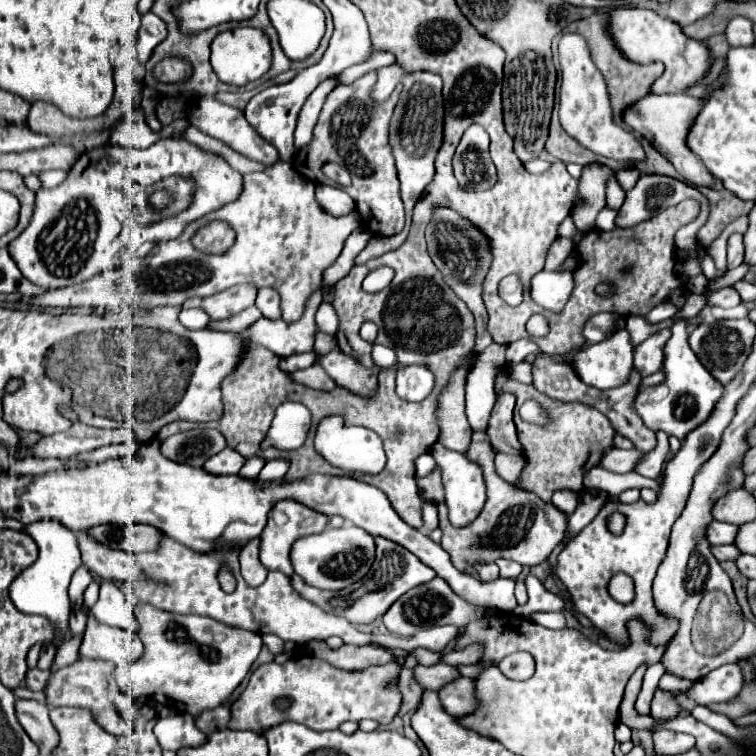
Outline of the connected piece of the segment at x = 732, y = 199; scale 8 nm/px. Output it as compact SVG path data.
M707 188L707 198L711 202L709 218L699 230L699 244L704 247L708 247L725 230L729 222L743 214L749 214L751 208L755 206L755 202L743 202L725 188L721 190Z

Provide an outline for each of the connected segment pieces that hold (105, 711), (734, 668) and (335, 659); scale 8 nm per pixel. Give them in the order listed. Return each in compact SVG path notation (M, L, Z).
M77 658L71 666L63 666L57 672L53 672L53 676L49 680L49 686L45 690L47 704L51 708L53 706L91 708L91 712L95 712L95 718L99 720L99 724L103 728L107 728L107 732L113 732L113 734L127 732L127 722L119 720L119 716L115 716L115 708L111 708L111 702L107 698L107 678L111 676L113 670L115 670L113 662L91 660L91 658Z
M725 664L709 672L703 680L697 680L695 686L687 692L687 698L705 706L709 702L727 702L743 688L743 676L737 664Z
M315 642L311 646L311 652L315 656L319 656L321 660L327 660L329 664L341 668L341 670L365 670L369 666L379 666L379 664L387 664L393 656L389 654L387 648L381 646L373 646L373 644L365 644L365 646L351 646L351 644L343 644L337 650L327 648L325 642Z

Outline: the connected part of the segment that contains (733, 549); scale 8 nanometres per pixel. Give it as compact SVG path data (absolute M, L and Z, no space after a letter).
M731 544L731 546L713 546L713 552L715 552L717 560L737 560L743 554L735 544Z

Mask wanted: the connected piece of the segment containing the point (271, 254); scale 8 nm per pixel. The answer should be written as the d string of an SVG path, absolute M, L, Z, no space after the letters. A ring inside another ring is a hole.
M291 162L245 174L241 198L215 212L215 218L235 230L235 244L225 254L201 254L193 248L191 238L211 222L211 216L191 222L179 238L155 244L133 278L135 294L129 298L133 308L181 306L195 296L207 298L235 284L253 284L257 290L275 288L283 300L283 320L297 322L309 296L321 286L325 268L335 262L347 236L361 226L361 216L355 210L341 218L327 214L315 200L315 182L301 176Z

